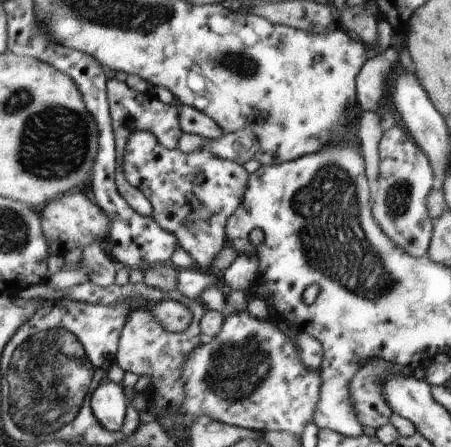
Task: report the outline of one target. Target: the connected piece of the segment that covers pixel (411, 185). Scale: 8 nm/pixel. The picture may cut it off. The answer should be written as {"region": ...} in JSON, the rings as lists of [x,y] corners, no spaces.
{"region":[[[397,123],[382,132],[377,147],[379,177],[375,181],[375,195],[371,203],[374,219],[397,247],[415,258],[423,257],[428,250],[427,243],[430,243],[429,235],[432,234],[425,197],[431,191],[434,171],[431,171],[422,148],[417,149]]]}

